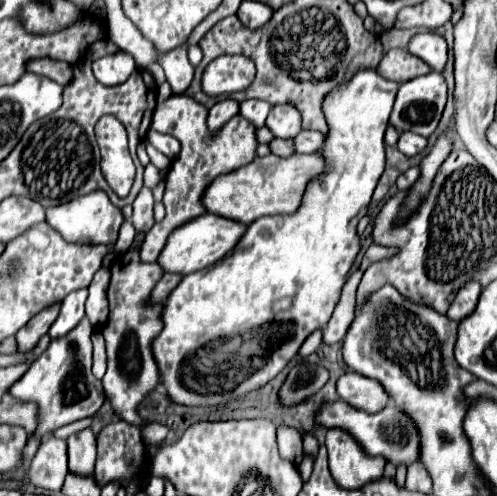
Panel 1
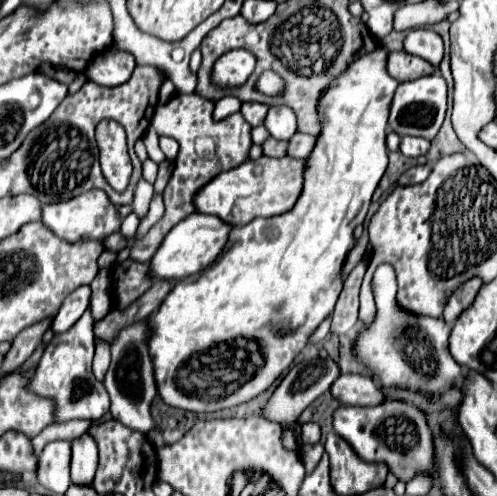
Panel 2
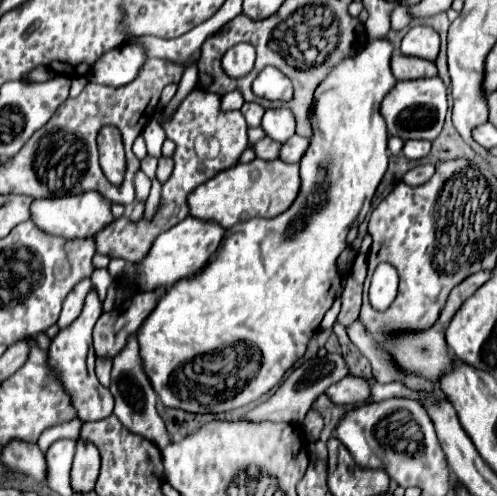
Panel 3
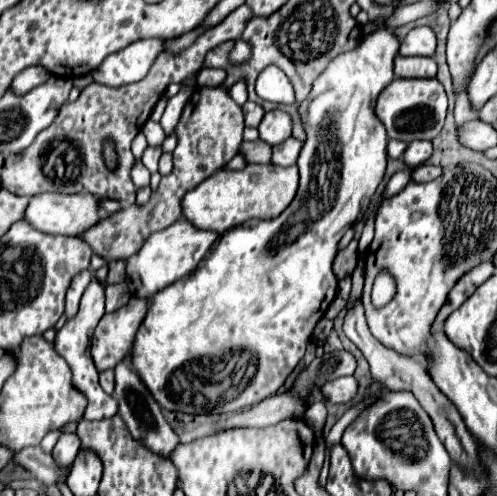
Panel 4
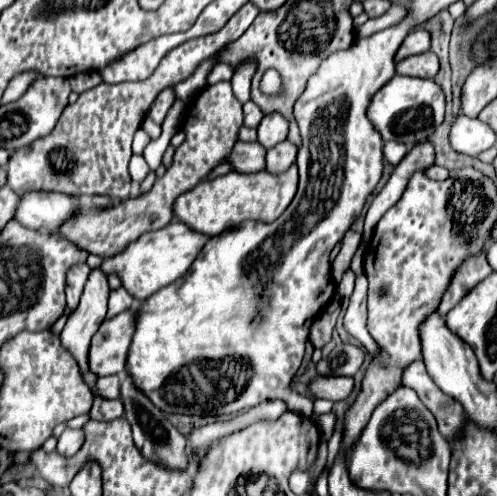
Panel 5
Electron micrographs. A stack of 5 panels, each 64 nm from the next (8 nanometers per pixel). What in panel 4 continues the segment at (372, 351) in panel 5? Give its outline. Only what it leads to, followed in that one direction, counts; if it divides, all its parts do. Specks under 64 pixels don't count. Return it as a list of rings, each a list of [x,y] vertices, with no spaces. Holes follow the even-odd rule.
[[[362,298],[354,300],[352,308],[348,308],[348,314],[344,318],[344,334],[362,350],[362,354],[366,356],[368,364],[370,364],[370,370],[372,370],[372,376],[376,380],[380,380],[382,384],[386,384],[390,390],[410,390],[416,400],[420,402],[420,406],[428,412],[428,416],[432,418],[434,422],[434,428],[436,428],[436,434],[438,438],[442,440],[442,444],[448,448],[450,452],[450,458],[468,468],[470,474],[480,474],[480,468],[478,468],[478,456],[476,456],[476,442],[472,438],[472,434],[468,432],[458,408],[436,388],[436,384],[432,384],[432,378],[428,376],[426,372],[426,366],[418,360],[418,358],[406,358],[406,356],[400,356],[398,352],[392,352],[388,350],[386,346],[382,346],[368,330],[368,324],[366,324],[366,316],[364,316],[364,306],[362,306]]]

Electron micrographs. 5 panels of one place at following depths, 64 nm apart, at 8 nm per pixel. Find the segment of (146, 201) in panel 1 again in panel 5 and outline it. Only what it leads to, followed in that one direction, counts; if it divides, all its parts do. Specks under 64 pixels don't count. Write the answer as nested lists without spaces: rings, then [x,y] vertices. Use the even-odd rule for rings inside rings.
[[[134,154],[132,160],[130,160],[130,176],[132,176],[132,180],[142,182],[148,172],[150,172],[150,168],[148,168],[144,156],[136,156],[136,154]]]

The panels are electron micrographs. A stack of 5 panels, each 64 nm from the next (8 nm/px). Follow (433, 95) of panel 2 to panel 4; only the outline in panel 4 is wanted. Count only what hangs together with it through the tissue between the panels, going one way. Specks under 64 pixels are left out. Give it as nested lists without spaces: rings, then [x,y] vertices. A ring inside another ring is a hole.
[[[394,78],[392,84],[380,92],[374,114],[384,124],[388,138],[402,140],[410,144],[412,140],[432,140],[444,126],[448,108],[448,98],[444,86],[436,78]]]

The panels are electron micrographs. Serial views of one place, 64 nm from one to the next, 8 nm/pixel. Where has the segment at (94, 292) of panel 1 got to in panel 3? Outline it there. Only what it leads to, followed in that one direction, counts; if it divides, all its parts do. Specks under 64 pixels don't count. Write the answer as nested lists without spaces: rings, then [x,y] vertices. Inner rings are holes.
[[[95,269],[94,274],[92,274],[92,284],[94,284],[94,288],[98,290],[100,300],[104,300],[104,298],[106,298],[106,290],[108,290],[108,286],[112,284],[112,278],[110,278],[110,274],[108,274],[108,269]]]

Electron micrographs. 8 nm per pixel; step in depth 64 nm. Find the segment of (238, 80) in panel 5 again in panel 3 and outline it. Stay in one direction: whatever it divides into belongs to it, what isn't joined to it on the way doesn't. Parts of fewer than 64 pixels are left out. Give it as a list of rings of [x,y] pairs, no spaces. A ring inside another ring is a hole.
[[[232,90],[222,98],[222,108],[224,110],[240,110],[242,104],[244,104],[244,98],[238,90]]]

